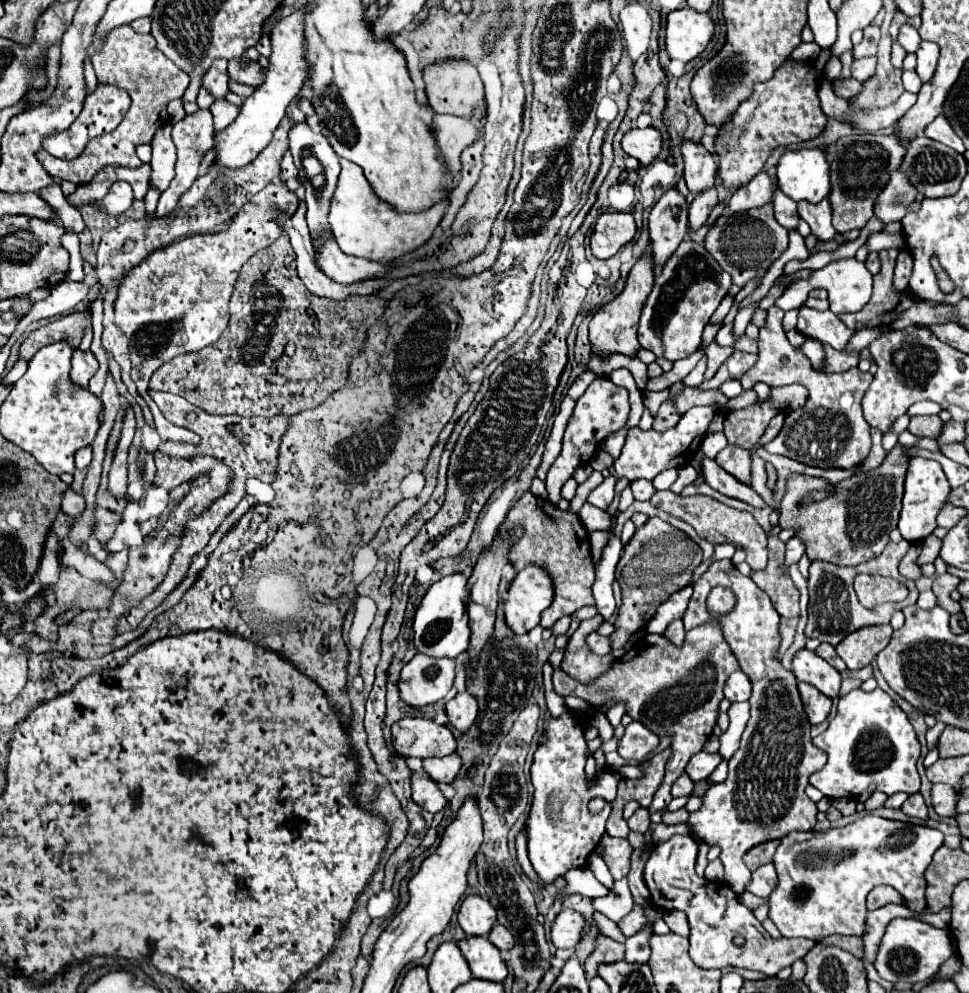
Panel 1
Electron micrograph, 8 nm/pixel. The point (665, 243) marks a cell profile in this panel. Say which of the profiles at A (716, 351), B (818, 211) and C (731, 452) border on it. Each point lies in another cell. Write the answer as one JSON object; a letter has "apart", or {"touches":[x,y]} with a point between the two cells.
{"A":"apart","B":"apart","C":"apart"}

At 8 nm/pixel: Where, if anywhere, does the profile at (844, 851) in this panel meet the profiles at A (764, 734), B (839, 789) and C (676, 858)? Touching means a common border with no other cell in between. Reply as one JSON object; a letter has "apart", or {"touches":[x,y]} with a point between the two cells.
{"A":{"touches":[803,830]},"B":"apart","C":{"touches":[801,937]}}

